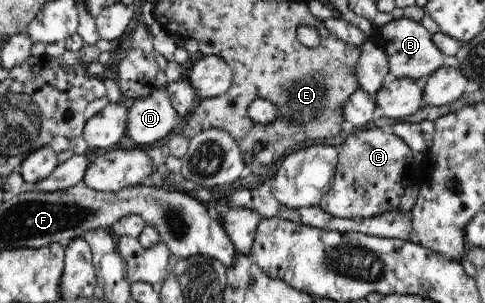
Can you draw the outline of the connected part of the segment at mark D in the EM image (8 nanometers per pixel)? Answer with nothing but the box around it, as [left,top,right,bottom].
[126,87,186,145]

